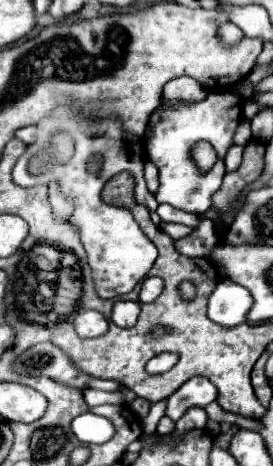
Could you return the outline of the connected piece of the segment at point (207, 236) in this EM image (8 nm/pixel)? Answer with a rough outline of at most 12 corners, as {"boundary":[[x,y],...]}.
{"boundary":[[200,218],[192,234],[176,240],[190,258],[208,258],[218,244],[214,224]]}

